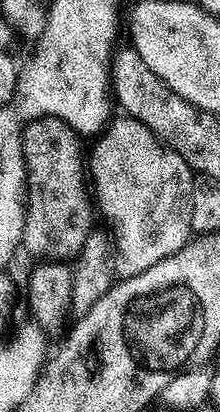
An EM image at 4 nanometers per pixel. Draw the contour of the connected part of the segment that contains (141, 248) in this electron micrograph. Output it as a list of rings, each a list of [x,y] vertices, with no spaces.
[[[119,115],[94,138],[95,146],[89,149],[89,185],[97,213],[111,224],[113,235],[113,269],[120,278],[141,275],[163,259],[169,259],[192,240],[191,196],[197,184],[193,171],[173,150],[168,149],[154,133],[139,121]]]

